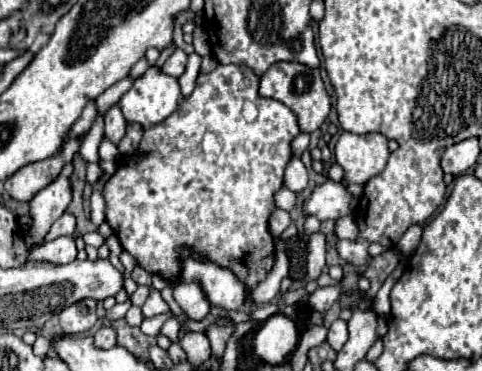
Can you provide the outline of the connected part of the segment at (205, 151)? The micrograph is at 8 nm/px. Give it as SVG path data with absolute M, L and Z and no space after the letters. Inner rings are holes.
M218 65L216 69L212 69L210 73L200 73L198 79L196 79L196 87L192 91L190 97L184 97L180 103L178 103L178 109L166 117L162 123L150 127L144 131L144 137L136 149L136 153L132 155L122 155L118 159L118 167L116 167L116 173L106 181L104 189L102 189L102 197L106 201L106 223L112 227L112 231L116 233L116 237L120 239L122 247L136 259L136 263L146 269L148 273L152 275L160 275L162 279L170 281L170 283L178 283L180 281L180 273L182 273L182 267L184 267L184 259L180 255L180 251L184 247L188 247L190 253L196 253L200 255L204 261L208 263L214 263L222 269L230 269L238 281L244 285L246 289L246 299L244 299L244 305L246 307L252 307L254 301L252 301L252 291L256 289L258 283L262 283L266 279L266 275L272 271L274 267L274 237L270 233L270 227L268 227L268 221L270 221L270 215L272 211L276 209L276 203L274 203L274 195L280 191L280 187L284 185L284 169L288 165L288 161L292 159L292 141L294 137L300 133L300 127L298 127L298 117L294 115L292 109L288 109L286 105L282 105L280 101L276 99L268 99L268 97L262 97L258 93L260 89L260 77L246 65Z

